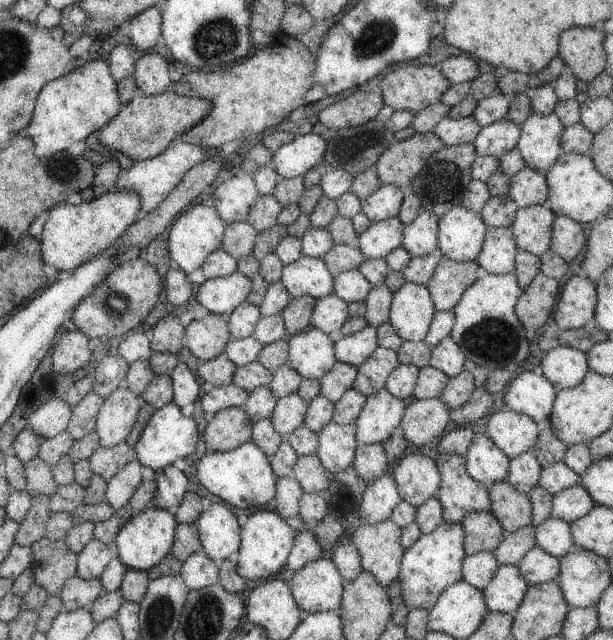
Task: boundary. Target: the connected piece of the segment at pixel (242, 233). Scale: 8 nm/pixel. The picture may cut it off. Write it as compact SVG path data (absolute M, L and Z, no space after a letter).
M245 220L226 224L221 236L220 249L233 259L250 253L257 232Z

